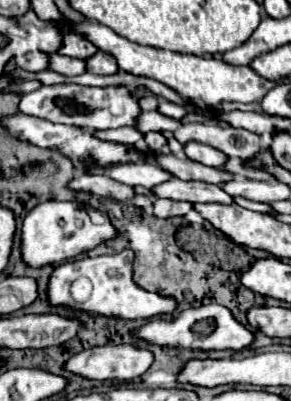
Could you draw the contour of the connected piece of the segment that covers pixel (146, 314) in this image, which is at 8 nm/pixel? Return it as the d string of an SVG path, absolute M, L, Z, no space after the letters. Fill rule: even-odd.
M121 251L111 257L85 257L61 263L55 267L51 281L49 281L49 301L51 305L69 305L87 311L89 315L109 315L109 317L123 317L123 319L151 319L155 315L165 315L177 311L179 303L171 295L149 293L133 281L133 251ZM77 277L87 277L93 285L91 297L83 303L75 303L71 297L71 283Z

